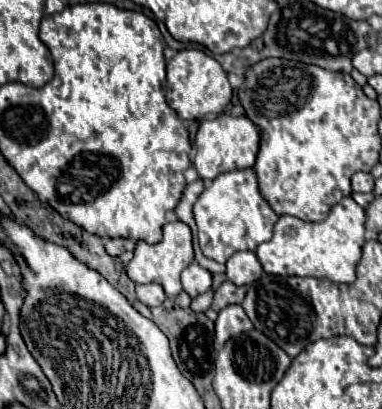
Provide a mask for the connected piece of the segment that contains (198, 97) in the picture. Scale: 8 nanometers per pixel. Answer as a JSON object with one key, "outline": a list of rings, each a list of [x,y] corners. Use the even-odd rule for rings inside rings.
{"outline":[[[180,50],[168,62],[168,84],[166,84],[166,100],[170,108],[178,112],[184,120],[200,120],[208,114],[220,114],[228,106],[232,98],[232,88],[228,84],[224,68],[202,50]]]}

